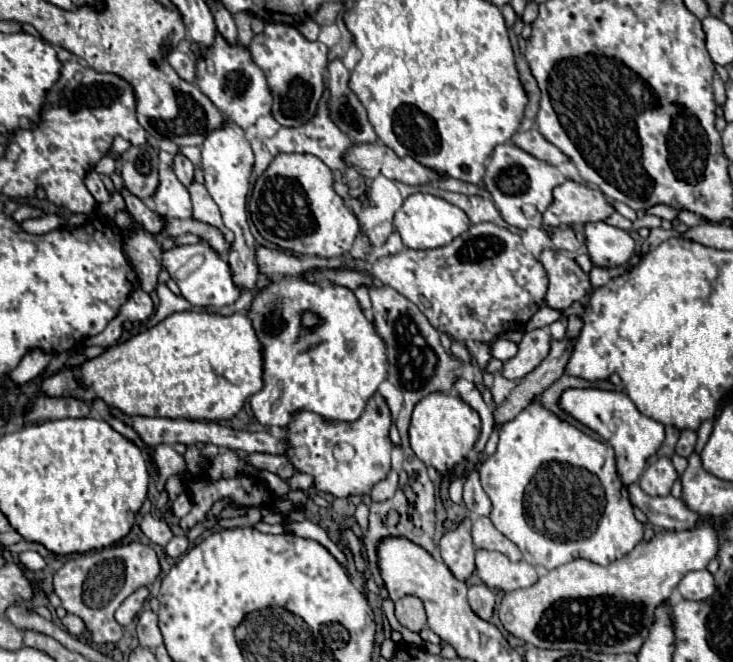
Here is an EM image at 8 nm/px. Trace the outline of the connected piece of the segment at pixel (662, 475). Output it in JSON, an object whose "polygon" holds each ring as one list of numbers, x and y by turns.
{"polygon":[[659,458,641,474,639,486,651,496,667,496,675,480,677,471,673,468,671,458]]}

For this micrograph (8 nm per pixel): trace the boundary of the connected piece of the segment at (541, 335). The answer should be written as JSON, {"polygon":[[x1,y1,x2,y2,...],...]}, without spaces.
{"polygon":[[547,328,541,330,529,330,525,332,521,344,519,344,519,352,515,358,507,360,503,364,501,374,509,380,521,380,525,378,529,372,533,372,549,354,551,350,551,334]]}

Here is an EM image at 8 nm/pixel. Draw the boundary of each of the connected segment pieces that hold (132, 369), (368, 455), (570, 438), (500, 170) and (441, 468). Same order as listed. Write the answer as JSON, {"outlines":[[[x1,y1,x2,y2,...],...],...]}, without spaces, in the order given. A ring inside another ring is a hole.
{"outlines":[[[195,310,175,312,175,314,167,316,165,320,161,320,159,324,155,324,153,328,147,328,147,330,131,336,129,340,121,342,121,344,109,346,103,354,99,354,97,358,85,360,77,368,61,368,53,376,45,378,39,386,41,396,73,396,73,398,83,400,87,404,91,404,95,398,101,398,109,408,117,408,117,410,125,412,127,416,163,416,163,418,189,418,189,420,229,420,243,408,245,400,249,396,253,396,255,392,259,392,261,388,263,388,263,350,261,350,261,344,253,332,249,316,247,314,219,316,219,314,205,314,205,312,195,312]],[[375,392,369,398,365,412,353,424,335,420,325,422,315,412,295,412,293,420,285,426,289,444,285,456,297,468,297,472,311,474,313,486,321,492,329,492,335,498,371,494,373,486,381,482,391,470,391,450,393,450,393,444,389,440,391,420,393,420,391,410,379,392],[341,440,355,448,355,456,349,462,339,462,333,456,333,444]],[[531,402,513,420,501,424,497,450,479,466,479,478,493,502,493,526,515,542,523,552,523,560,533,566,553,570,577,558,609,564,629,554,643,540,643,524,633,516,629,492,617,476,613,448,559,420,537,402]],[[513,142,499,144,495,148,483,178,483,184,491,192,493,202,499,208,503,220,521,230,529,226,541,228,541,216,547,210,547,206,553,202,553,188,563,182,565,182,565,176,555,166,543,160,537,160,529,152,517,148]],[[433,392,425,396,415,406,411,426,409,426,409,438,415,456,427,466,433,466,439,474,447,474,457,464,461,464,471,452,471,448,475,446,479,434,481,434,479,414,461,398,443,392]]]}

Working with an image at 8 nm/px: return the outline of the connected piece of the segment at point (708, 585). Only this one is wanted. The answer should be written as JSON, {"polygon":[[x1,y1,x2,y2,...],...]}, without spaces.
{"polygon":[[709,570,687,572,679,582,679,592,687,600,707,600,715,592,715,580]]}

